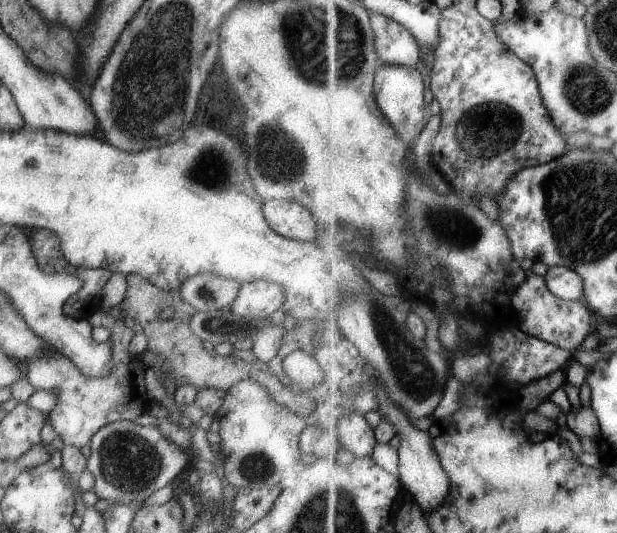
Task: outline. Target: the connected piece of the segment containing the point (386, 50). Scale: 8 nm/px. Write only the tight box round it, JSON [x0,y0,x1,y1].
[371,13,422,67]

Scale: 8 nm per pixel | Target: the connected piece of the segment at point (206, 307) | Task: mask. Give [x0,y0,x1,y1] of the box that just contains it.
[179,274,242,312]

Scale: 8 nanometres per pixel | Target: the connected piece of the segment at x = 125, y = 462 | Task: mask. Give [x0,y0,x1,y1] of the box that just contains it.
[86,421,190,507]

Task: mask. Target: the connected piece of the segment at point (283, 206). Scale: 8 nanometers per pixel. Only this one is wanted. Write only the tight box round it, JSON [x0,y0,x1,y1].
[262,199,317,241]

